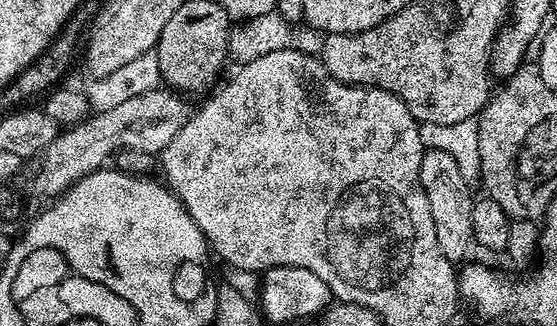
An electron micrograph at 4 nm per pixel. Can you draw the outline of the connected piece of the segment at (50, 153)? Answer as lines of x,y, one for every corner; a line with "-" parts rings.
158,88
146,94
134,96
115,108
98,110
92,116
77,125
62,129
51,144
39,155
41,167
37,170
37,179
32,189
42,196
60,196
74,186
78,180
102,169
105,162
114,157
118,150
134,150
160,155
167,144
171,144
175,132
187,124
191,106
180,93
169,88

